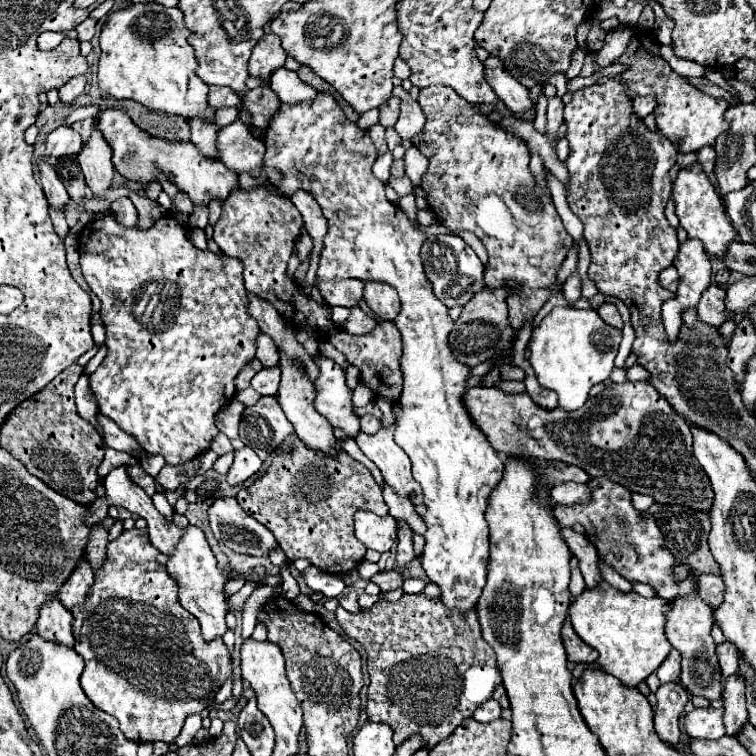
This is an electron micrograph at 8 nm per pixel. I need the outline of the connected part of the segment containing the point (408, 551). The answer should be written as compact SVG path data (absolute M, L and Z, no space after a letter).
M399 522L399 530L397 532L399 532L399 544L397 544L395 562L397 562L399 568L403 568L403 566L407 566L415 558L415 554L413 554L413 542L411 542L413 532L403 522Z

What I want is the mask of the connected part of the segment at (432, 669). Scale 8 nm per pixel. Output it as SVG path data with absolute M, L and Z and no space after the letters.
M437 588L437 594L429 594L429 592L421 592L421 594L405 594L399 602L387 602L387 600L377 600L371 608L367 610L359 610L355 614L347 612L343 606L339 606L335 610L335 616L339 620L339 624L343 626L345 634L349 638L355 638L357 642L363 644L363 648L367 650L367 672L371 676L371 684L369 684L369 702L367 702L367 716L371 722L383 722L383 724L389 724L393 730L395 730L395 744L401 746L409 736L421 736L425 740L425 744L429 748L433 748L437 742L441 742L443 738L447 738L465 718L473 716L475 708L481 706L483 702L487 702L495 688L501 684L501 674L497 670L497 664L495 664L495 652L493 648L483 640L481 636L481 626L479 626L479 620L477 620L477 612L469 612L469 614L459 614L459 612L451 612L449 608L443 608L443 602L439 600L439 588Z

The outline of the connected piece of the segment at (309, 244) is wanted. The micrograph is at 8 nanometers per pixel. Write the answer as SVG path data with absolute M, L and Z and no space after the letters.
M303 232L303 234L295 240L295 250L299 252L299 258L305 260L307 254L311 252L311 248L313 248L313 238L311 238L307 232Z

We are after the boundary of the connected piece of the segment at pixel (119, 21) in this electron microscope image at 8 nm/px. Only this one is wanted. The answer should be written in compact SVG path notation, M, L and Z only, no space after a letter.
M157 2L133 4L129 8L109 14L109 20L101 30L101 56L99 56L99 88L113 98L129 98L145 104L151 110L183 116L187 120L199 118L203 122L215 124L215 108L209 106L209 86L197 76L197 60L193 46L189 44L191 30L183 22L183 12L175 8L165 8Z

